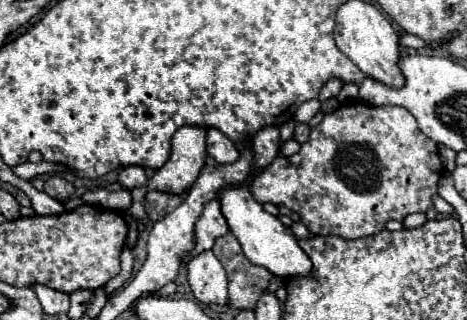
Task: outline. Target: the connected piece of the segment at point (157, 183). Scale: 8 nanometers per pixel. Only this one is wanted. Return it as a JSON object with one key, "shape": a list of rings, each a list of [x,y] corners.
{"shape":[[[183,126],[175,132],[173,136],[173,150],[171,150],[171,158],[167,160],[167,164],[163,168],[159,168],[155,172],[155,176],[149,178],[149,182],[143,187],[135,188],[131,191],[132,204],[127,210],[127,214],[133,219],[147,219],[147,213],[143,206],[145,195],[150,190],[159,190],[159,192],[167,192],[167,194],[183,194],[185,190],[191,188],[191,184],[197,180],[203,164],[205,164],[205,128],[195,128],[195,126]]]}

